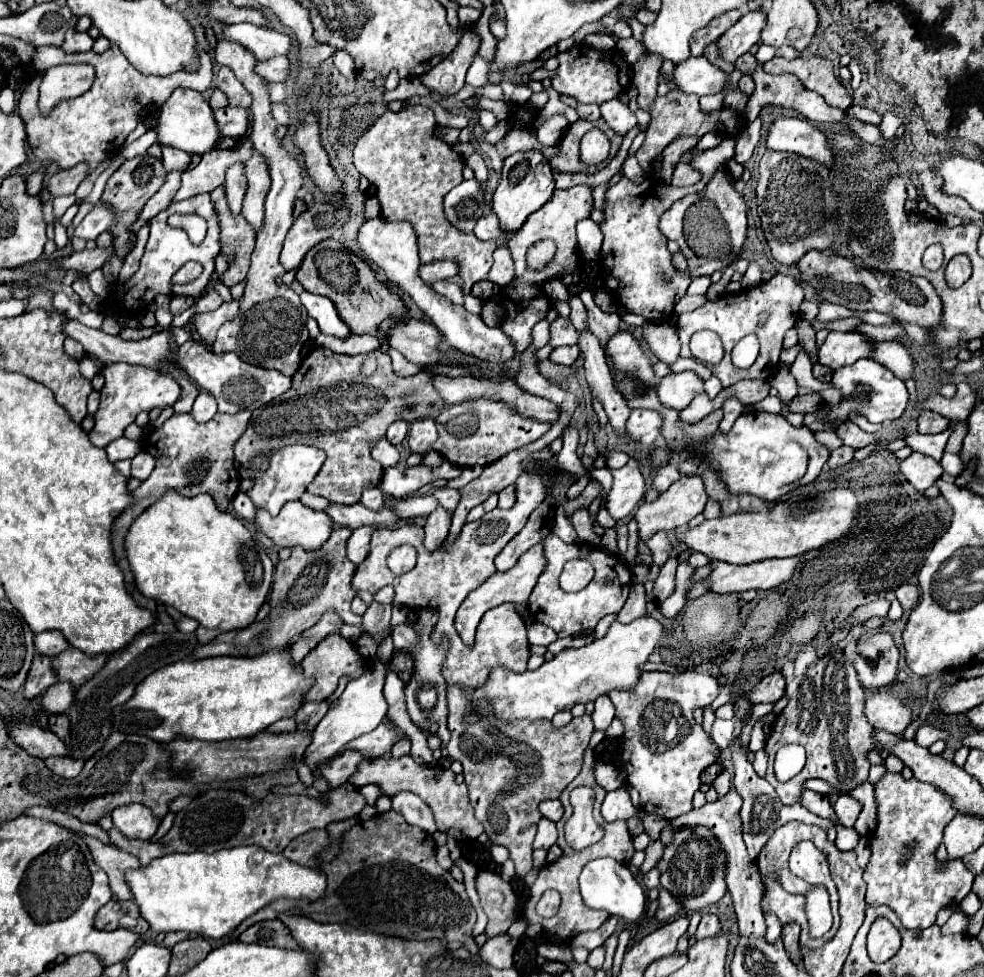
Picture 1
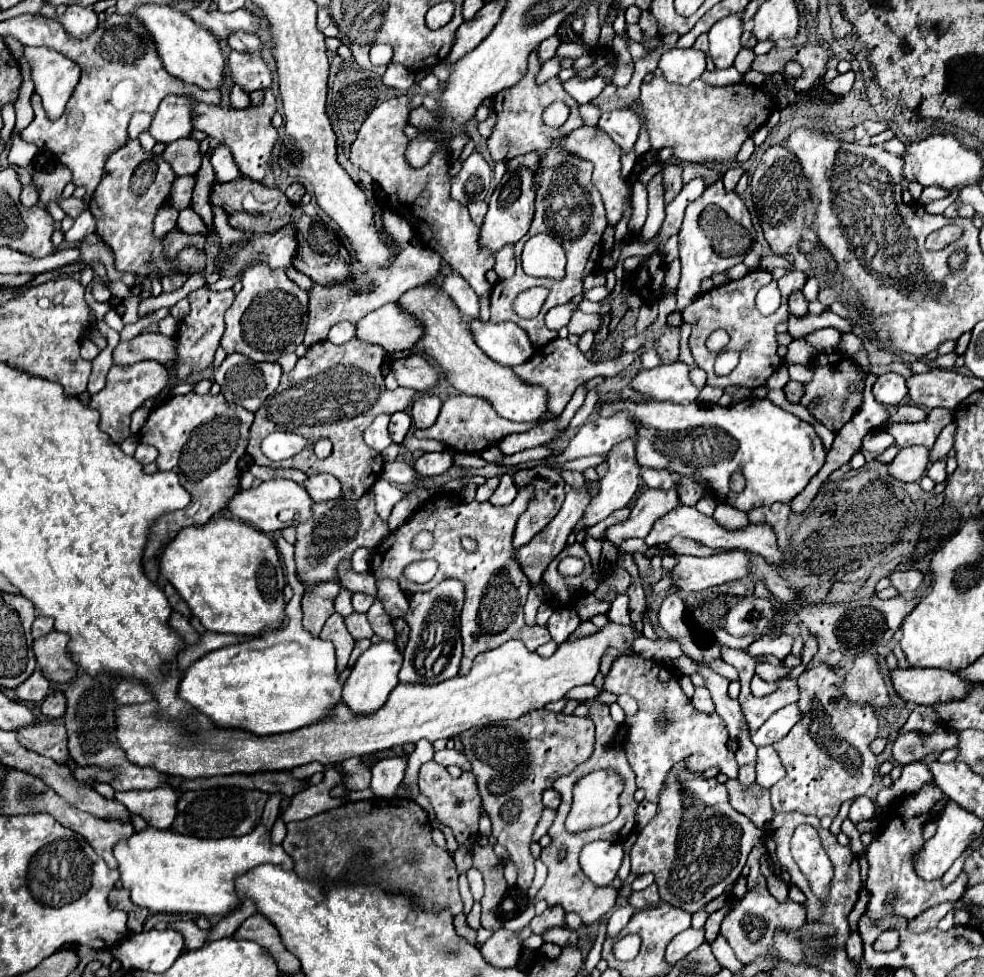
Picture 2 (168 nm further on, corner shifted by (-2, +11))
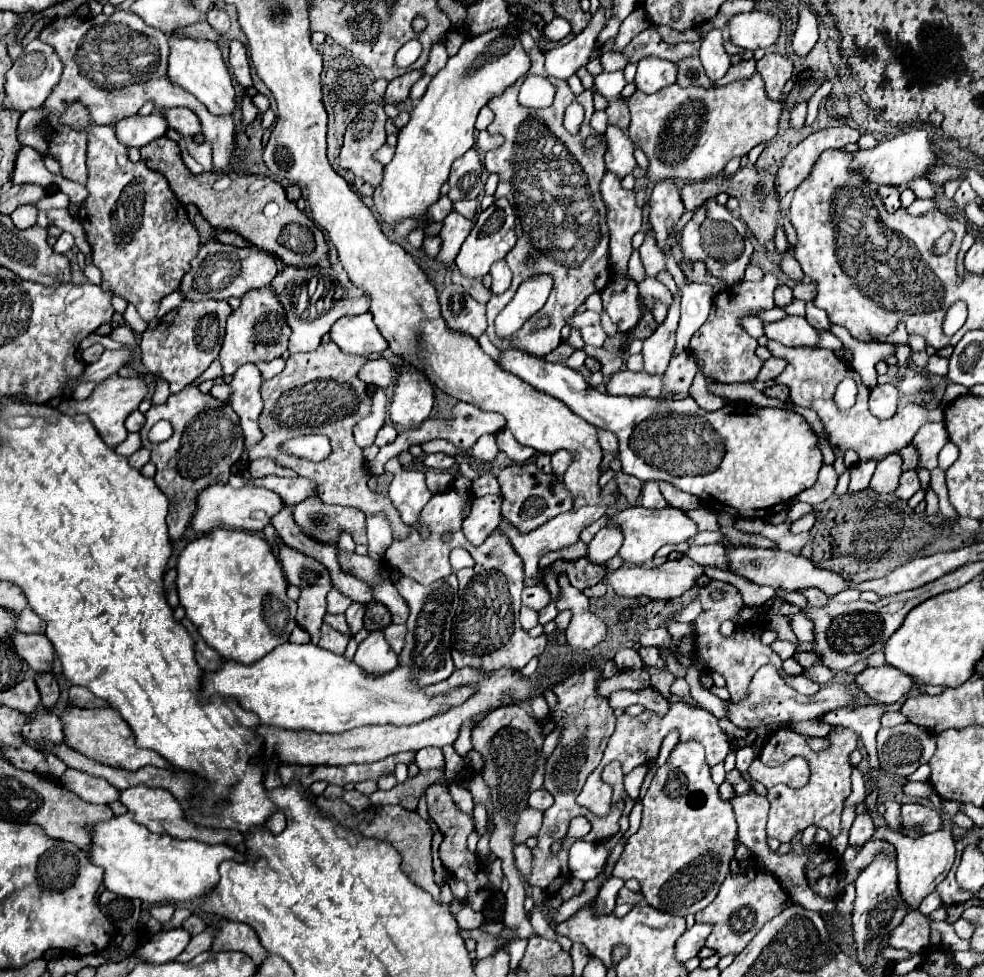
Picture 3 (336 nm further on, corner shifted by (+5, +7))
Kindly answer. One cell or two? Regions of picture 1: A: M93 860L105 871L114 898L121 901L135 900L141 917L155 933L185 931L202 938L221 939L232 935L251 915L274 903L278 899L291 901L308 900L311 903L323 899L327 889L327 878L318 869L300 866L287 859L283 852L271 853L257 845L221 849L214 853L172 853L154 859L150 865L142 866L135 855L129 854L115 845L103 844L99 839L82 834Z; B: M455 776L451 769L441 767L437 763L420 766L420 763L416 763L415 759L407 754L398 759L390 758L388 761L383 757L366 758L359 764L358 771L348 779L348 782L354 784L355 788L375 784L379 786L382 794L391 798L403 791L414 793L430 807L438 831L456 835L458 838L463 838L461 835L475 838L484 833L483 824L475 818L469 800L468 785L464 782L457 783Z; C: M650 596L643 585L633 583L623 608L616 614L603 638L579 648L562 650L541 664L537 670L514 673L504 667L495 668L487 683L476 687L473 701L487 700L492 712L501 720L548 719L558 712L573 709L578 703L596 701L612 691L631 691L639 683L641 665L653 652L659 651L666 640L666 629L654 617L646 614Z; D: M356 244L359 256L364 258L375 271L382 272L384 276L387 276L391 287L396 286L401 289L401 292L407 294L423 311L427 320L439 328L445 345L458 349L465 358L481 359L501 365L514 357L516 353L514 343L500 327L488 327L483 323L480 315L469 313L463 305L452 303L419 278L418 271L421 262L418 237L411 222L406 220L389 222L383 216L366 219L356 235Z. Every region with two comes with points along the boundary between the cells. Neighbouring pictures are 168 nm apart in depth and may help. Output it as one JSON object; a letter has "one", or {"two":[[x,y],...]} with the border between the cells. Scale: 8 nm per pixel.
{"A":{"two":[[141,866],[129,869],[125,873],[127,886],[134,899]]},"B":"one","C":{"two":[[646,614],[625,623],[616,620]]},"D":"one"}

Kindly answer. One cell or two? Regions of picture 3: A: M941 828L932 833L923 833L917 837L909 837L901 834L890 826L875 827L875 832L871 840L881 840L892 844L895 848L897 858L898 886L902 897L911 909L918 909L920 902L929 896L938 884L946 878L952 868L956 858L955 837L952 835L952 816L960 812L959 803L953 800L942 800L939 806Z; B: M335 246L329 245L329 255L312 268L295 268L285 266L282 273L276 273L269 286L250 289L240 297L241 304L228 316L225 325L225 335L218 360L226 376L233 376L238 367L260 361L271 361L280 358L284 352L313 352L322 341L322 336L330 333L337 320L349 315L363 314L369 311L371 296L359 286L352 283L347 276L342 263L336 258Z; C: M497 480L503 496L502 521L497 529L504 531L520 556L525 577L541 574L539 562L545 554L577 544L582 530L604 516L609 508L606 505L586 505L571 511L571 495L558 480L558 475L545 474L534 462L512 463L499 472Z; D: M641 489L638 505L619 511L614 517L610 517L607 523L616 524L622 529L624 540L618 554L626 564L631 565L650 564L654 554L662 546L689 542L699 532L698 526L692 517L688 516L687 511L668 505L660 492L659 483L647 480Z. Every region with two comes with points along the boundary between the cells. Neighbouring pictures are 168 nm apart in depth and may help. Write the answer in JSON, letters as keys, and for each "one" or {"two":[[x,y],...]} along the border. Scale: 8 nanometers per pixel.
{"A":"one","B":{"two":[[269,286],[276,293],[283,306],[286,320],[291,330],[288,338],[288,349]]},"C":{"two":[[570,511],[563,511],[538,527],[524,533],[505,519],[502,519]]},"D":{"two":[[638,504],[649,508],[661,508],[669,505]]}}

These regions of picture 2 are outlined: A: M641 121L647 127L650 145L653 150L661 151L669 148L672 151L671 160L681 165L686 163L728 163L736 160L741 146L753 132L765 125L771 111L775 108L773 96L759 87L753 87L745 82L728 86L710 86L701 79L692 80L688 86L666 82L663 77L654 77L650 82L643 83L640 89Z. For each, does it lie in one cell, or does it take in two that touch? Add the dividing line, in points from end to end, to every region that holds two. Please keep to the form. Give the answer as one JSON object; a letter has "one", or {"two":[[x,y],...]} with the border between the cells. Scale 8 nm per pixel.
{"A":"one"}

